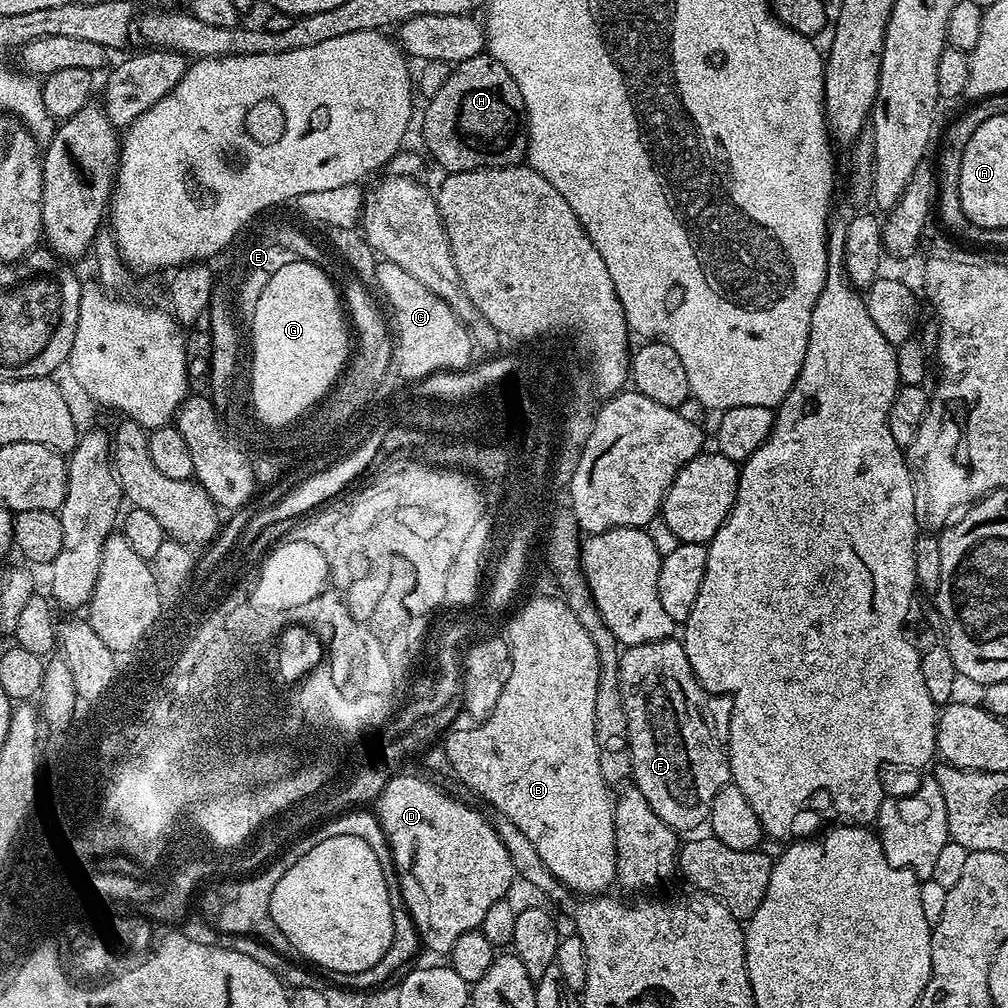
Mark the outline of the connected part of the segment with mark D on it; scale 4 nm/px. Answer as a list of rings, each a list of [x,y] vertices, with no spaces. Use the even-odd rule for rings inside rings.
[[[396,774],[388,779],[375,801],[374,811],[392,852],[391,867],[396,868],[396,880],[404,895],[401,896],[402,903],[408,907],[421,945],[432,952],[451,953],[454,942],[458,942],[462,934],[477,931],[482,918],[486,918],[486,910],[490,910],[494,902],[505,899],[510,890],[514,873],[510,854],[506,854],[506,846],[502,846],[502,838],[494,834],[494,826],[486,822],[479,807],[471,808],[447,796],[442,789],[435,788],[420,776]]]

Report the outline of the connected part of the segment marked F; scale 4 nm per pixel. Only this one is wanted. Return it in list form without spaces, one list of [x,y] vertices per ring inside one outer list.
[[[669,638],[658,642],[633,644],[620,654],[620,689],[622,702],[626,706],[628,723],[628,755],[632,757],[634,786],[650,802],[650,810],[666,822],[666,826],[677,830],[696,828],[707,821],[714,806],[714,797],[730,783],[728,757],[725,749],[712,737],[700,703],[706,693],[692,673],[686,650],[679,639]]]

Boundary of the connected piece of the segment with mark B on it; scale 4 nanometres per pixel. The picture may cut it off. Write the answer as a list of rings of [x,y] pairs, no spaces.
[[[540,596],[537,600],[532,600],[512,621],[508,624],[506,639],[511,648],[513,669],[510,671],[510,678],[507,679],[505,689],[502,690],[501,697],[493,713],[484,721],[477,723],[470,728],[454,728],[443,737],[444,756],[452,763],[452,772],[469,788],[472,792],[477,792],[481,796],[484,804],[496,807],[530,838],[530,843],[534,845],[534,850],[538,850],[538,858],[546,862],[546,870],[554,874],[560,883],[564,885],[569,893],[580,892],[585,897],[604,894],[616,880],[616,839],[614,838],[614,818],[612,810],[614,807],[613,797],[608,797],[609,785],[605,784],[602,778],[602,770],[598,767],[598,746],[594,738],[594,694],[598,694],[598,674],[600,673],[600,663],[598,662],[598,650],[594,650],[594,642],[590,642],[590,634],[582,630],[582,622],[574,618],[574,614],[569,610],[563,599],[552,596]]]

